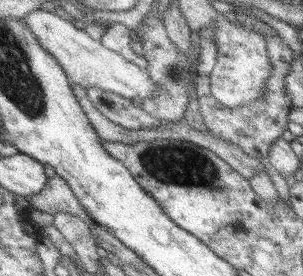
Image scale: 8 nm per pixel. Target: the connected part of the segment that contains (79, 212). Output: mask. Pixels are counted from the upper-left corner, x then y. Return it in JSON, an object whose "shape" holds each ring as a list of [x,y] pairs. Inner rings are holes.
{"shape":[[[58,176],[47,178],[44,187],[37,194],[30,195],[26,212],[31,210],[37,210],[52,216],[58,212],[64,212],[82,220],[89,229],[93,226],[91,219],[72,195],[71,189],[68,189],[64,180],[61,180]]]}

